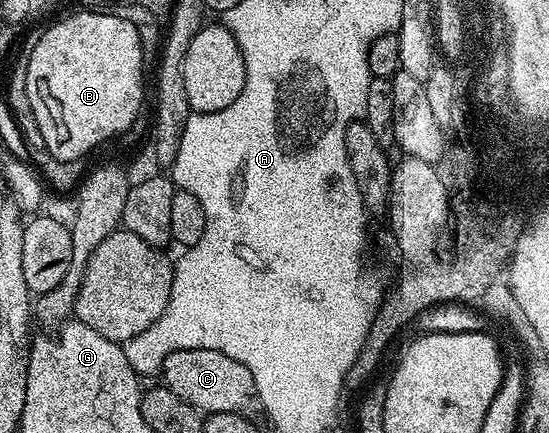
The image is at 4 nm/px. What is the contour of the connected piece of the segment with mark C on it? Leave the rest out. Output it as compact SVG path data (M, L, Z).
M205 348L178 350L166 358L162 369L163 376L163 387L174 390L174 394L178 394L183 400L190 402L190 406L194 406L202 414L237 412L239 416L251 417L252 411L260 408L260 395L257 394L254 386L254 374L250 374L250 370L246 370L246 366L242 366L242 362L238 362L234 358L226 358L226 354L222 354L218 350L206 350Z

